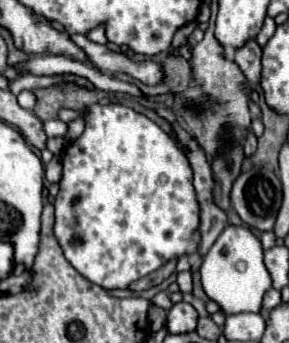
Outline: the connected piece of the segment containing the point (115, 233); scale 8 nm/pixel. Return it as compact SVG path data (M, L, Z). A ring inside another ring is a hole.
M91 105L85 113L85 131L79 139L75 139L73 143L69 143L65 155L63 155L63 177L61 177L61 187L59 193L55 197L55 235L59 239L59 243L63 245L65 257L67 261L91 283L103 287L103 289L127 289L133 281L157 271L163 263L167 263L173 257L181 257L181 255L191 255L197 251L197 243L199 243L199 203L197 203L197 195L191 183L193 171L189 171L189 161L185 157L185 153L177 147L177 143L157 125L153 123L147 115L137 113L131 107L125 105ZM79 237L83 243L81 245L71 245L71 239Z

